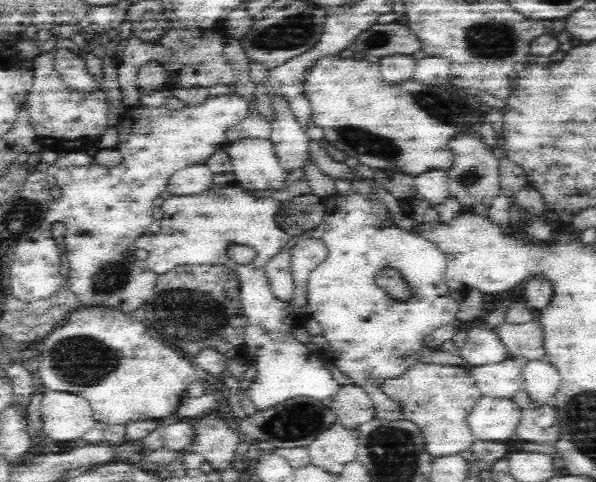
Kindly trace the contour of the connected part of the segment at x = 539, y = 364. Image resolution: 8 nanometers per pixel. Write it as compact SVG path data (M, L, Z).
M546 358L527 359L523 363L524 388L539 403L555 405L555 391L559 387L560 377L557 368Z

